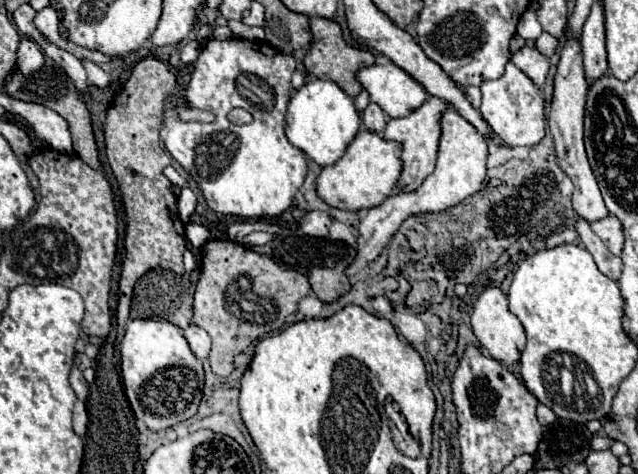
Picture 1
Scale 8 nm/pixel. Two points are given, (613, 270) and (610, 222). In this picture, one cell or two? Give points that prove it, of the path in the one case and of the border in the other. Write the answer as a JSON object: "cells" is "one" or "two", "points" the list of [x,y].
{"cells":"two","points":[[590,223],[591,230],[601,238],[605,246],[615,256],[620,256]]}

